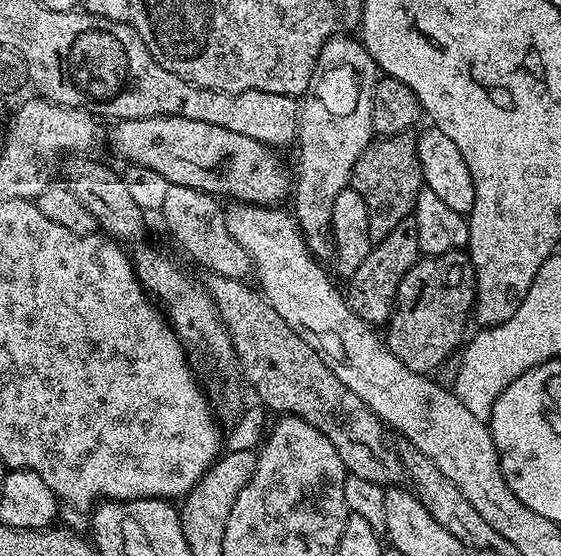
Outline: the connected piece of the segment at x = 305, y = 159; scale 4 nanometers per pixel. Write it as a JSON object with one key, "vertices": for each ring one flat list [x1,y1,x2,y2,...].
{"vertices":[[351,35,330,37,321,47,321,55,315,64,311,82,307,92,301,98,299,110,299,174,293,177,293,216,303,232,307,250,320,262,327,263,335,256,335,241,331,238,331,220,333,219,333,203,337,203,337,195,351,184,351,172,361,159,365,147,373,140,371,128,371,112,373,111,373,95,375,84,379,82,381,70,379,64,369,55,362,40]]}

